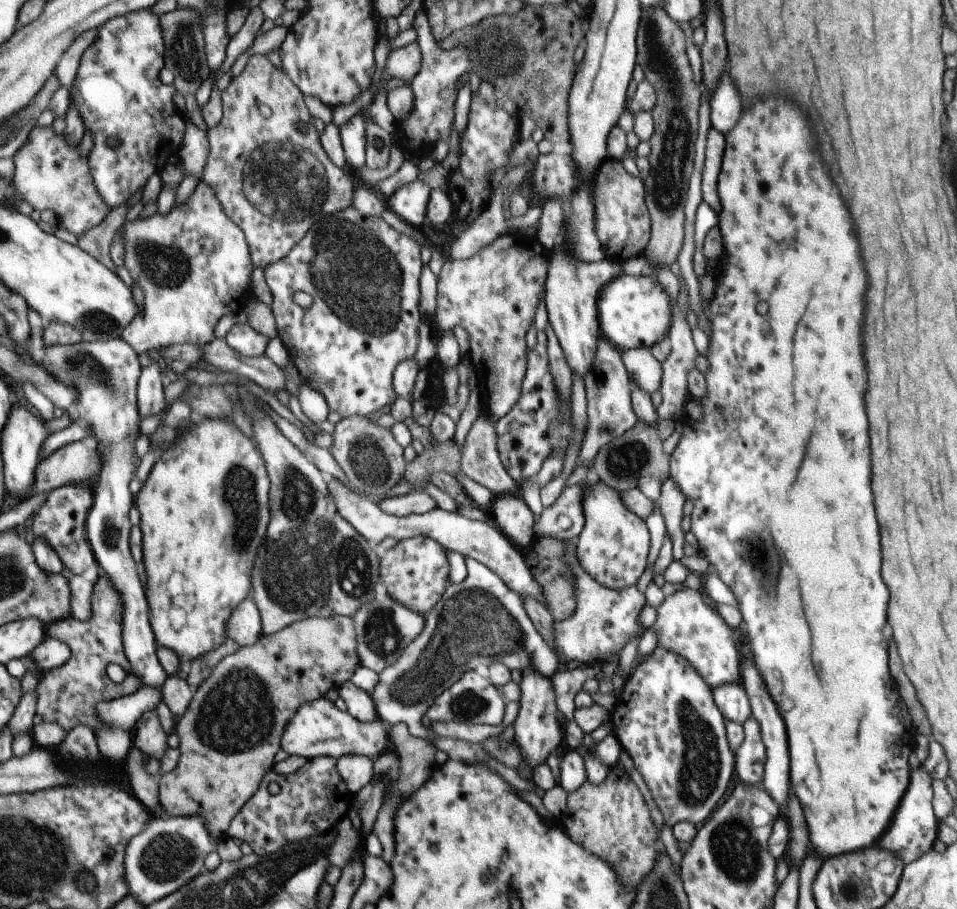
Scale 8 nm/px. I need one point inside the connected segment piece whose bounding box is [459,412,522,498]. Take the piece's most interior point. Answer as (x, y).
(479, 461)

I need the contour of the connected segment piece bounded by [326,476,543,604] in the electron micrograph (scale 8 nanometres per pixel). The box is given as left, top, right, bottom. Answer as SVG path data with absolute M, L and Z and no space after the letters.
M326 477L327 489L333 498L337 513L369 544L377 546L386 537L392 537L397 542L415 537L425 536L435 540L444 550L454 551L465 558L473 558L479 564L489 568L495 576L515 594L522 598L533 598L543 604L543 594L535 578L529 574L525 566L523 554L517 546L513 546L491 521L469 520L458 513L448 513L439 506L419 515L404 515L401 517L385 514L377 504L365 496L359 496L345 488L337 478Z

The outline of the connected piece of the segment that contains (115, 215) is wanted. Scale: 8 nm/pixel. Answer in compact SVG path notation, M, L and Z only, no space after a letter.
M119 204L117 208L107 211L100 224L77 236L77 247L113 273L116 267L111 263L109 248L111 248L113 234L123 225L127 210L125 204Z

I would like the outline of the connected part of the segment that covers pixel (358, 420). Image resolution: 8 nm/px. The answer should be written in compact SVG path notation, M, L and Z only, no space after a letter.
M364 415L343 417L334 425L333 442L328 451L343 470L349 484L365 494L381 494L393 488L402 478L406 463L402 456L403 449L393 440L390 430L377 426Z

